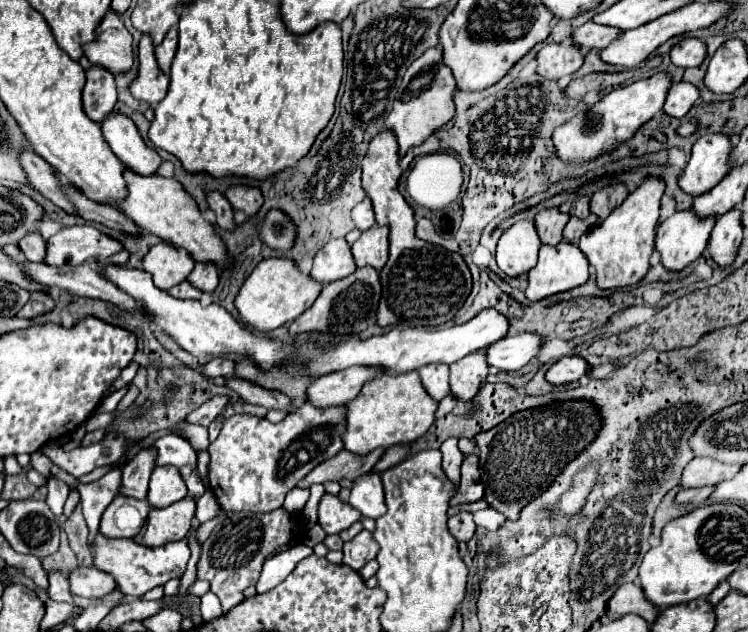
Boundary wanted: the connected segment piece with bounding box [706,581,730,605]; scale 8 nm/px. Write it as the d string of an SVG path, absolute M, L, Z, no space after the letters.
M720 581L720 585L716 585L716 589L706 597L706 601L708 601L710 605L716 605L720 599L724 599L724 597L728 595L728 591L730 591L728 581Z

